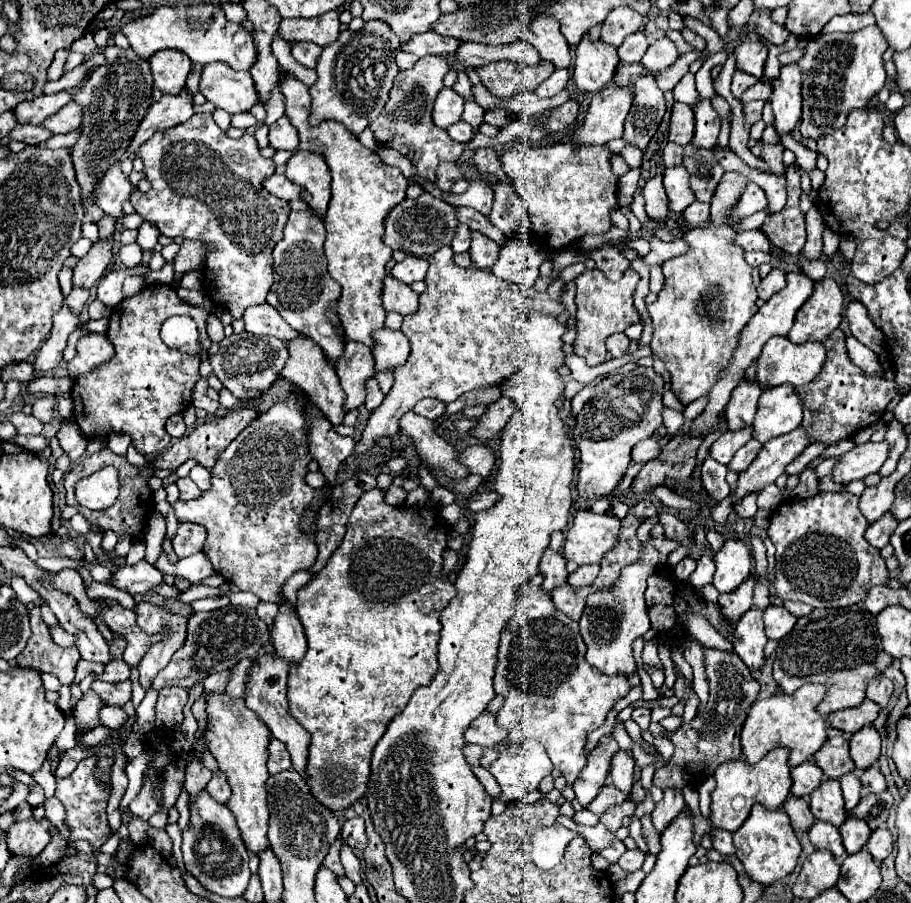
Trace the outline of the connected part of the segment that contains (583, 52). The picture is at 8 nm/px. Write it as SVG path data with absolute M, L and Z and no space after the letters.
M585 34L575 50L575 84L585 92L603 90L613 80L617 62L615 46L603 40L591 40L591 36Z

